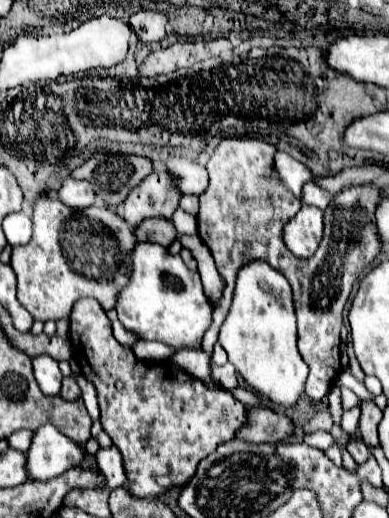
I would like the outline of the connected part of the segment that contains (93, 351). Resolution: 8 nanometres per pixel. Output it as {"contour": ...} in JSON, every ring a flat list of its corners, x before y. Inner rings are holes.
{"contour":[[81,299,75,303,69,317,69,339,73,347,73,359,79,363,83,375,95,385,101,407,101,425,119,447,123,455,123,465,127,479,131,481,129,491,135,497,157,497,169,487,183,487,193,475,201,459,205,459,219,443,235,439,235,431,247,423,247,409,239,403,233,393,221,387,205,387,205,383,189,373,181,373,173,363,155,363,139,361,129,347,123,347,115,341,111,321,107,319,103,307,95,299],[157,477,169,479,169,485,163,487,157,483]]}

